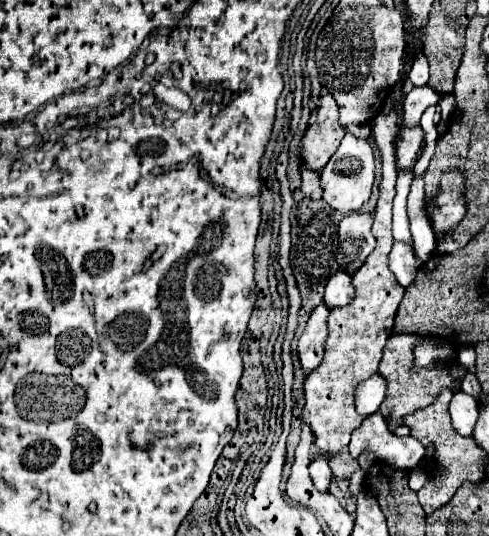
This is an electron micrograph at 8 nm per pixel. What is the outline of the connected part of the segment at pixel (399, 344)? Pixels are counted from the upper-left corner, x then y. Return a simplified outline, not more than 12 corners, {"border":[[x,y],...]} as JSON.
{"border":[[390,335],[380,361],[388,393],[380,407],[390,431],[460,391],[468,369],[438,359],[414,367],[418,335]]}

